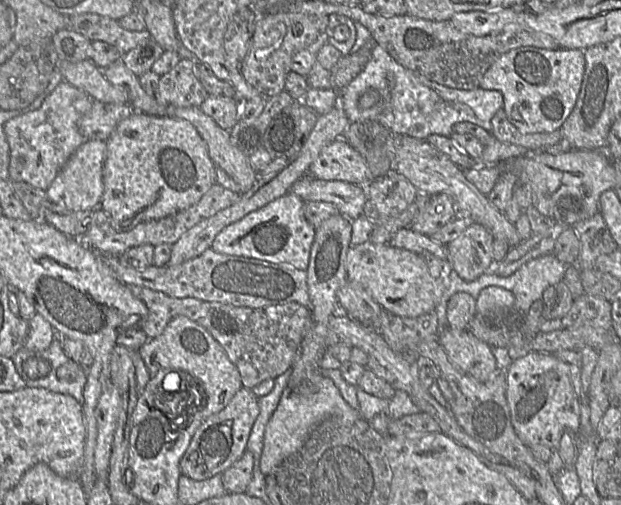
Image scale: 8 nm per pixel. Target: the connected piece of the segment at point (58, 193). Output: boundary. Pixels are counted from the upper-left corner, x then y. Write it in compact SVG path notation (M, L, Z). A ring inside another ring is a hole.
M85 141L72 153L46 190L47 199L70 210L99 208L104 192L103 166L106 156L106 141Z

